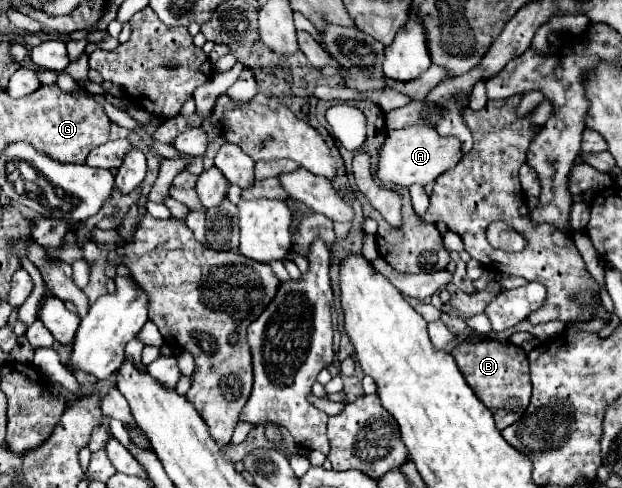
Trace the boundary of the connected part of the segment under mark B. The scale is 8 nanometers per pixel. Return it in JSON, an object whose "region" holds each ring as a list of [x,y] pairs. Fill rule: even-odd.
{"region":[[[486,338],[476,344],[460,344],[456,350],[452,350],[452,356],[456,358],[458,368],[464,374],[468,386],[494,414],[494,422],[498,430],[504,430],[506,426],[514,424],[526,412],[532,384],[528,372],[528,356],[520,346],[516,348],[510,342],[498,342]]]}

